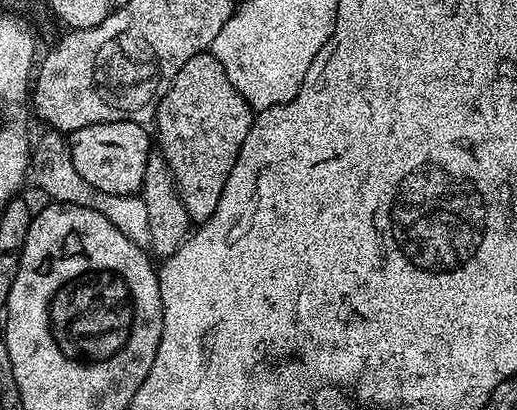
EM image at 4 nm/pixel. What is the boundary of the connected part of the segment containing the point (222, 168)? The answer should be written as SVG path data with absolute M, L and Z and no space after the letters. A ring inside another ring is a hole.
M211 53L196 55L175 73L175 81L167 89L167 93L159 101L155 124L155 143L159 153L167 161L171 173L175 177L175 185L183 205L187 209L190 220L194 224L205 223L215 213L215 205L219 205L219 197L223 193L223 185L235 165L235 157L239 157L239 149L243 149L243 141L247 141L247 133L251 129L255 112L249 102L243 98L227 81L227 73L223 73L223 65Z

